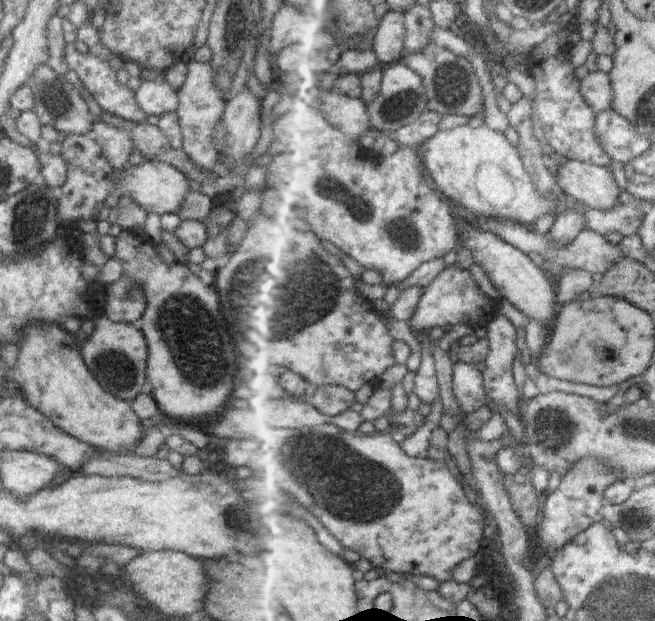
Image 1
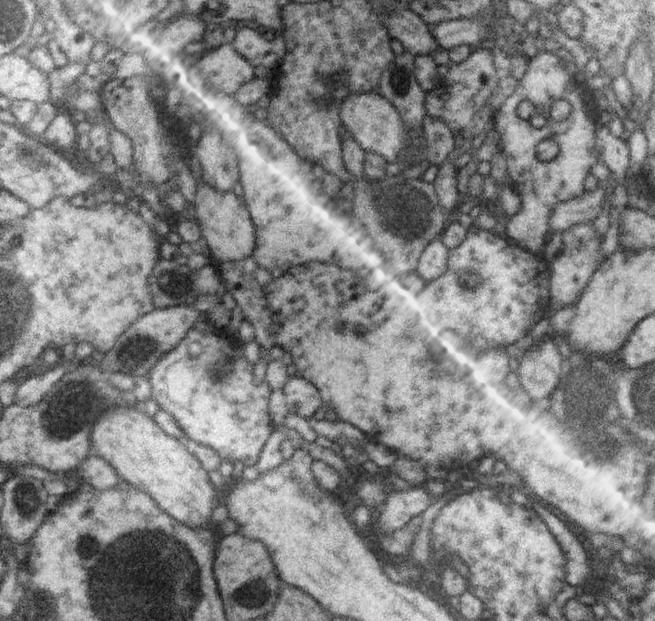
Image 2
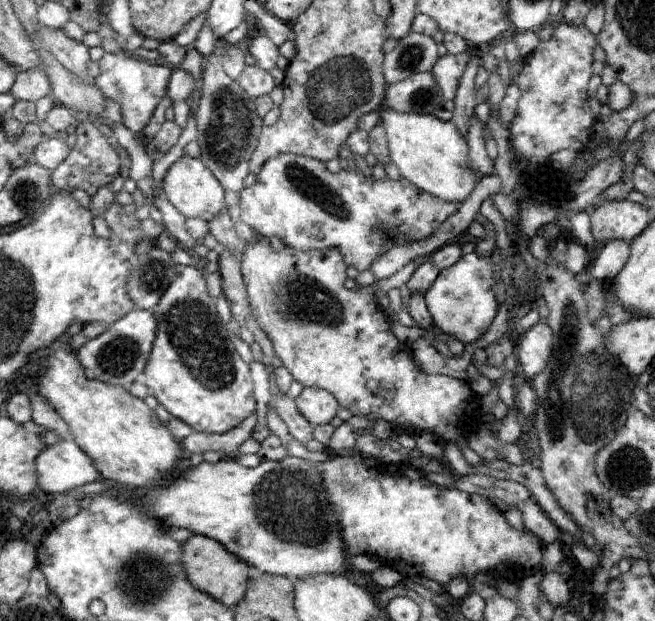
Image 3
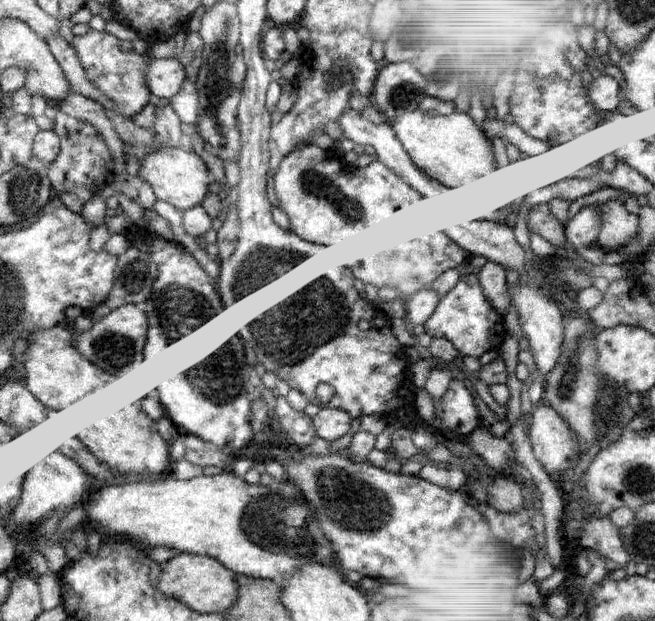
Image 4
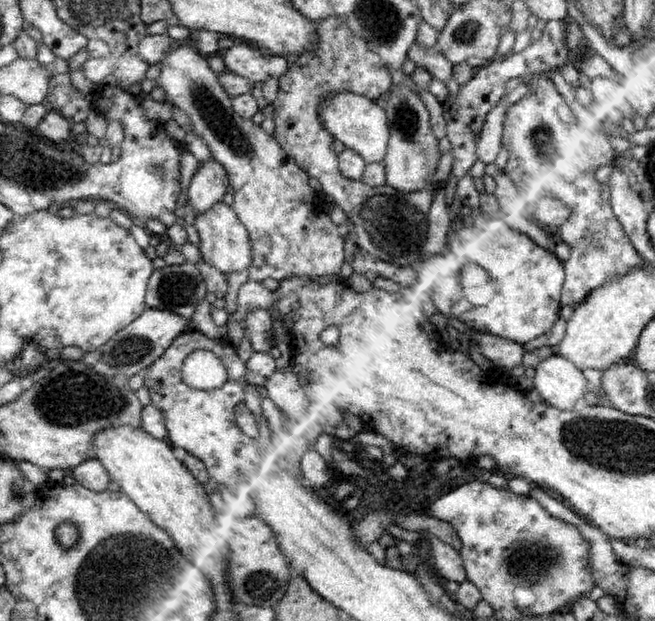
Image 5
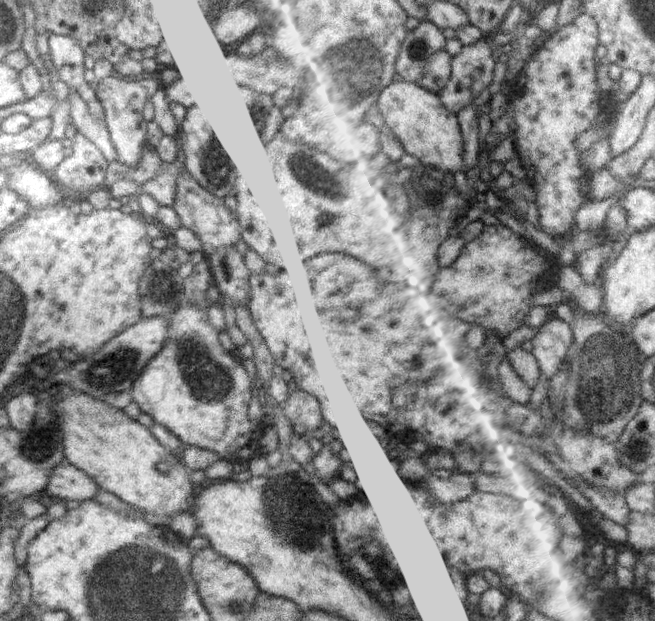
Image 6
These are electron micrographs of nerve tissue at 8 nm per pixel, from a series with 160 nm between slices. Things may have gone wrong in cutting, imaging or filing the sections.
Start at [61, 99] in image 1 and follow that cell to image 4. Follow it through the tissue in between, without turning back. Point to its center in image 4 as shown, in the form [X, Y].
[16, 46]

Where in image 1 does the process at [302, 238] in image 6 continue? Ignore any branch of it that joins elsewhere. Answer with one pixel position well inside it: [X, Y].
[381, 210]

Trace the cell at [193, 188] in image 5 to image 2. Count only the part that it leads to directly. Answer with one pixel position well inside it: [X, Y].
[219, 169]

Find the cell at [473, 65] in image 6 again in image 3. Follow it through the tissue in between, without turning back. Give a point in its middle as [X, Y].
[448, 70]

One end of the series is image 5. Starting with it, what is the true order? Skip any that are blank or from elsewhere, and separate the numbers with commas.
5, 2, 6, 3, 4, 1

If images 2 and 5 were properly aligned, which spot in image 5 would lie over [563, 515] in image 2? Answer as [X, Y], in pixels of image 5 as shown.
[564, 505]

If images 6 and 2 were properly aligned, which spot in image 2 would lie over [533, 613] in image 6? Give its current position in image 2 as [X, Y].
[517, 617]

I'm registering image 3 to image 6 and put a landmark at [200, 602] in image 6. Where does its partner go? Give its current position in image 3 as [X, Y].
[209, 587]

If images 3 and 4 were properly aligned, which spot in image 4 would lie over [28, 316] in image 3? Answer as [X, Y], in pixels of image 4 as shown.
[25, 310]

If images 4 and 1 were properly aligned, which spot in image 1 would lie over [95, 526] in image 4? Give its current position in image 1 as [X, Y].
[84, 518]

